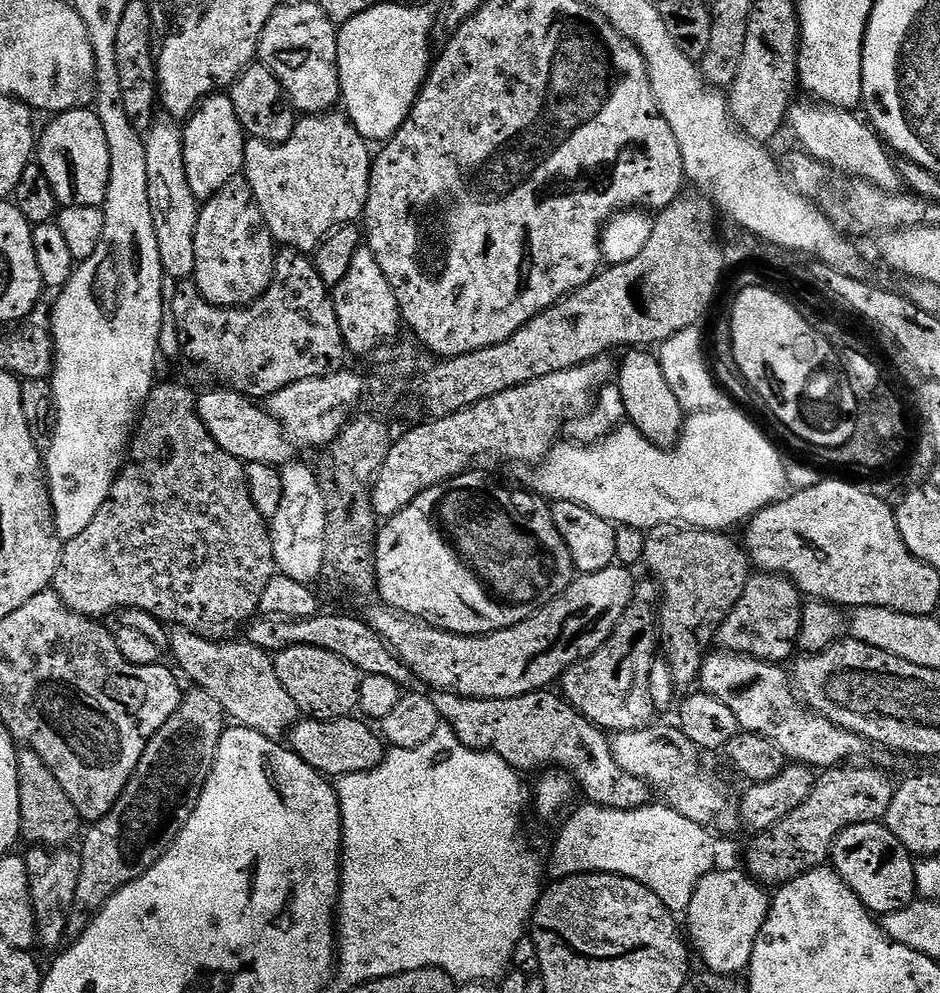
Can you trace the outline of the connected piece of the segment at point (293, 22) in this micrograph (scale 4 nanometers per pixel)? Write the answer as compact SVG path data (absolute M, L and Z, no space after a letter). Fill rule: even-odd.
M319 3L312 4L288 4L278 7L274 10L274 14L270 18L270 22L266 22L266 26L260 35L260 47L258 49L259 63L266 66L266 70L270 70L270 74L274 74L274 78L278 78L278 82L284 88L284 94L288 98L288 103L292 105L297 113L307 114L310 116L319 116L328 114L333 111L332 107L340 104L340 79L338 78L338 42L336 41L337 25L333 20L320 9Z

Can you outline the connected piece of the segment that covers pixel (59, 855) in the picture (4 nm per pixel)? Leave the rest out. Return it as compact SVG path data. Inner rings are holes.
M32 848L28 851L25 860L31 904L35 912L37 941L42 948L54 948L63 939L65 941L67 935L69 914L78 890L78 878L81 877L80 857L70 850Z

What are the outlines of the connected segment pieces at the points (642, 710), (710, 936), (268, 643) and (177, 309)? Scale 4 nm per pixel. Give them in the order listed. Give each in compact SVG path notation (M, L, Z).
M637 583L630 606L626 606L624 616L614 626L610 638L594 654L578 661L564 670L558 681L563 699L571 704L575 712L581 712L591 724L604 729L608 734L631 734L647 728L653 723L654 709L648 690L653 660L658 656L658 588L655 583Z
M715 869L695 888L684 919L688 922L688 940L709 973L733 977L743 973L753 953L754 942L765 924L771 904L767 892L745 871Z
M307 616L305 620L282 620L279 618L256 618L247 625L247 643L269 654L275 654L294 646L314 646L318 650L330 650L338 658L346 658L365 676L382 674L382 678L394 678L402 686L410 680L408 667L388 647L388 643L368 625L367 619L356 616Z
M295 248L277 251L270 286L253 304L242 308L219 308L208 304L201 298L195 283L177 283L176 293L170 297L170 324L180 331L178 348L182 356L184 352L186 359L213 372L224 383L221 385L256 402L267 401L268 397L291 383L322 378L345 367L346 349L338 318L334 314L330 290L324 285L322 278L318 278L315 263Z

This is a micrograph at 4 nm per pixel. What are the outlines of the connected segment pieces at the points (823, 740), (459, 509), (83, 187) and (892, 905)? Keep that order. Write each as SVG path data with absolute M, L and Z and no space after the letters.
M716 650L705 655L698 681L699 691L718 698L738 718L741 729L770 741L789 761L823 770L843 765L852 755L860 756L866 747L862 736L832 724L824 716L802 707L787 671L779 663L768 663L750 655Z
M469 470L463 476L455 476L444 484L434 486L414 498L406 510L387 517L376 533L376 592L383 603L394 612L402 612L413 620L422 620L425 624L441 628L444 632L457 632L460 636L488 636L491 632L501 632L503 628L514 626L546 607L554 596L561 596L574 579L574 569L570 550L562 542L562 534L554 530L552 509L541 497L531 491L520 488L507 488L496 480L491 480L484 472Z
M91 107L71 108L68 112L53 115L45 126L44 132L38 136L38 165L49 180L57 205L101 207L106 198L106 190L110 182L110 150L106 146L106 134L102 130L102 122L98 122L95 111Z
M856 823L847 827L840 832L832 846L830 862L833 871L854 890L869 912L875 915L896 913L917 897L914 858L885 823Z

